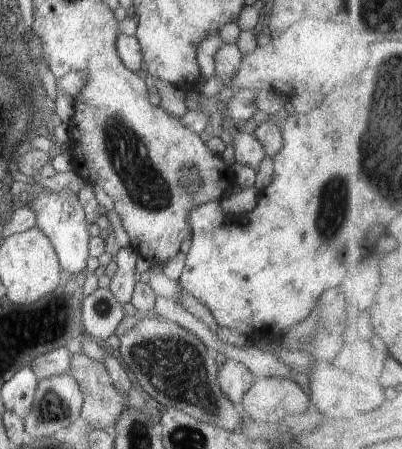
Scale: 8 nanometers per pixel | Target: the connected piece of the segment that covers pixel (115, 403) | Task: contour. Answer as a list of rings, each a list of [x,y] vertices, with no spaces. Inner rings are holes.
[[[73,353],[69,357],[68,373],[77,383],[79,392],[82,395],[82,405],[80,407],[81,419],[84,419],[93,428],[111,430],[113,421],[123,411],[123,406],[127,405],[127,398],[126,395],[116,392],[104,365],[89,359],[89,357],[83,354]]]

